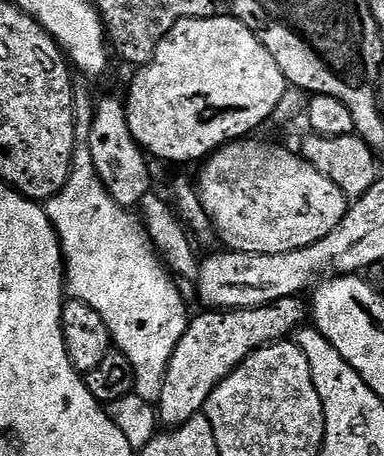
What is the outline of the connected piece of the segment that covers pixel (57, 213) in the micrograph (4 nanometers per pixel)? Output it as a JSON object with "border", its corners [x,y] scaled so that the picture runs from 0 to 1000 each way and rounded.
{"border":[[[211,191],[195,195],[195,338],[185,382],[169,410],[130,441],[120,443],[122,478],[154,518],[164,544],[164,579],[169,583],[169,634],[193,658],[232,664],[263,700],[273,700],[273,717],[284,717],[297,763],[313,765],[346,796],[352,816],[352,864],[367,875],[404,884],[419,866],[419,849],[430,831],[430,814],[440,805],[440,787],[471,752],[471,735],[482,735],[492,711],[492,684],[477,662],[477,643],[464,634],[458,610],[448,605],[417,561],[404,550],[393,518],[372,498],[372,487],[349,465],[307,450],[273,419],[253,375],[242,366],[242,340],[227,316],[247,259],[253,221],[234,213]]]}

